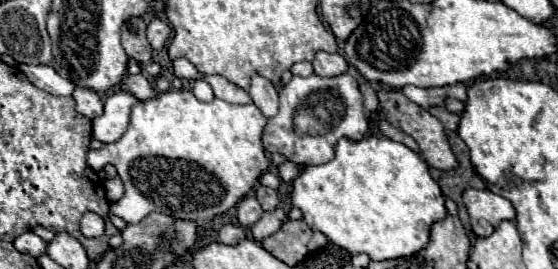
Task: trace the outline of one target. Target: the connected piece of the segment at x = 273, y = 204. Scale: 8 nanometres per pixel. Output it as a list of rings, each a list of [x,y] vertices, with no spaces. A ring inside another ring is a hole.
[[[259,186],[257,188],[257,200],[263,206],[263,210],[273,212],[279,204],[279,192],[273,190],[273,188],[267,188],[267,186]]]

